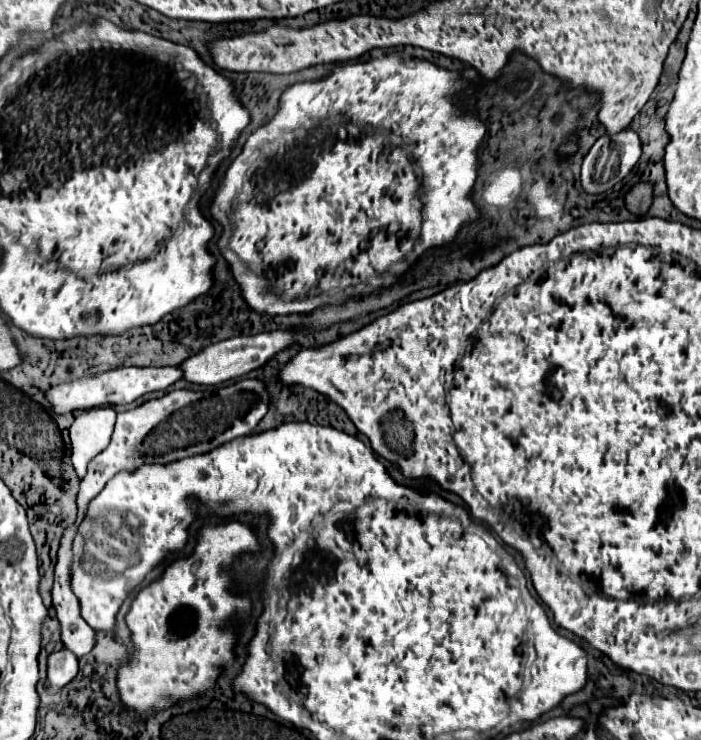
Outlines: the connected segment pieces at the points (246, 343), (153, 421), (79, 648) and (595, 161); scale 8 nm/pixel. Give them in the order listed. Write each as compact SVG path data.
M261 333L257 337L235 337L235 339L227 339L227 341L219 341L209 345L207 349L191 355L187 361L183 361L179 365L179 369L183 371L183 379L187 383L193 385L205 385L205 387L213 387L213 385L221 385L229 379L237 379L241 375L251 373L253 369L263 367L275 353L283 351L285 347L293 345L293 341L297 339L299 333Z
M243 379L243 381L235 383L235 385L221 387L215 393L189 391L189 389L171 391L171 393L159 397L159 399L149 399L139 407L121 411L117 415L115 431L111 435L109 447L89 463L87 475L79 483L77 507L81 511L87 509L89 501L93 499L93 495L97 495L105 487L105 483L111 477L115 477L117 473L121 473L121 471L135 471L145 463L171 463L171 461L179 461L179 459L185 459L185 457L191 457L191 455L201 455L201 453L207 453L207 451L227 443L227 441L233 441L233 439L237 439L241 435L251 433L251 429L255 429L255 425L267 413L267 401L269 401L269 393L267 393L265 385L259 379Z
M55 573L53 609L61 625L63 647L77 657L87 655L95 645L95 631L83 621L79 613L79 601L69 587L69 573Z
M625 129L625 131L617 133L615 137L607 137L607 135L599 137L597 143L591 147L589 155L583 161L581 185L583 185L585 193L597 195L597 193L603 193L603 191L611 189L615 183L623 181L631 173L631 169L635 167L639 157L641 157L641 139L635 131Z

